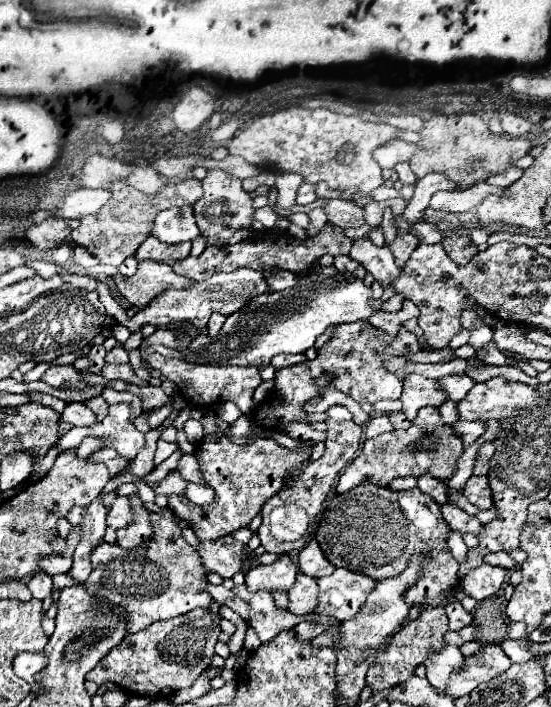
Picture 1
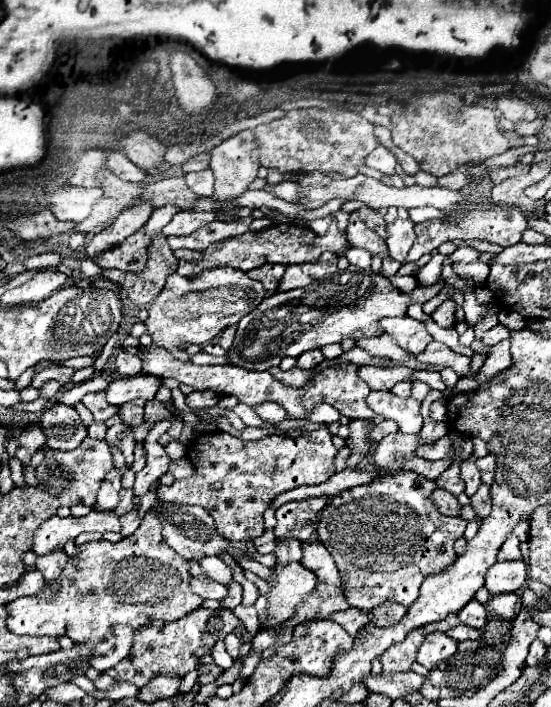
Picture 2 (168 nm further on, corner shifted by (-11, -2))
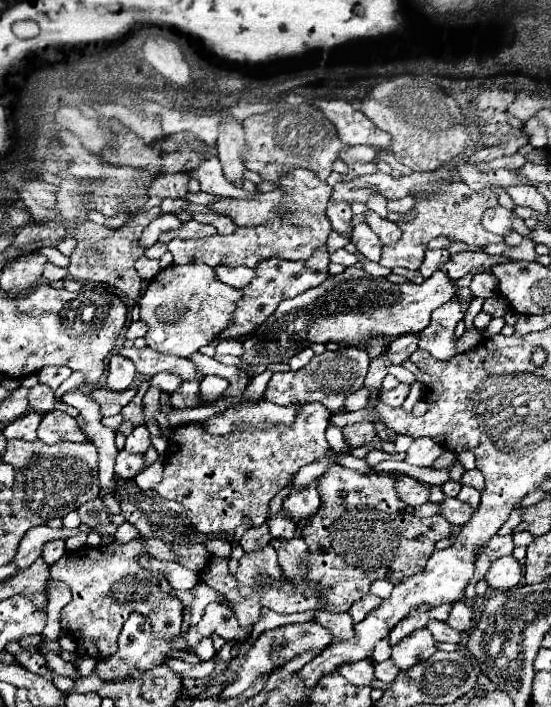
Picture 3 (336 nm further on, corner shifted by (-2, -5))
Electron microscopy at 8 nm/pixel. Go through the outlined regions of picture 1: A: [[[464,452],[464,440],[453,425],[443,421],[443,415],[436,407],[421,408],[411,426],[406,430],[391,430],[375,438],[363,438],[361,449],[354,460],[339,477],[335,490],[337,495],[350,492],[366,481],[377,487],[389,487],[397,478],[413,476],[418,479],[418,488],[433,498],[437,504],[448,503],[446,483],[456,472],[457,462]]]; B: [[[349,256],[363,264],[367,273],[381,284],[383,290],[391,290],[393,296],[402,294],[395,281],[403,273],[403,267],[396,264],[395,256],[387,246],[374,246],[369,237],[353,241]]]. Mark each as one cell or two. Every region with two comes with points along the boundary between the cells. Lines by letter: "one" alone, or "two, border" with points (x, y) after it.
A: two, border (418, 479), (424, 474), (429, 474), (446, 482)
B: one

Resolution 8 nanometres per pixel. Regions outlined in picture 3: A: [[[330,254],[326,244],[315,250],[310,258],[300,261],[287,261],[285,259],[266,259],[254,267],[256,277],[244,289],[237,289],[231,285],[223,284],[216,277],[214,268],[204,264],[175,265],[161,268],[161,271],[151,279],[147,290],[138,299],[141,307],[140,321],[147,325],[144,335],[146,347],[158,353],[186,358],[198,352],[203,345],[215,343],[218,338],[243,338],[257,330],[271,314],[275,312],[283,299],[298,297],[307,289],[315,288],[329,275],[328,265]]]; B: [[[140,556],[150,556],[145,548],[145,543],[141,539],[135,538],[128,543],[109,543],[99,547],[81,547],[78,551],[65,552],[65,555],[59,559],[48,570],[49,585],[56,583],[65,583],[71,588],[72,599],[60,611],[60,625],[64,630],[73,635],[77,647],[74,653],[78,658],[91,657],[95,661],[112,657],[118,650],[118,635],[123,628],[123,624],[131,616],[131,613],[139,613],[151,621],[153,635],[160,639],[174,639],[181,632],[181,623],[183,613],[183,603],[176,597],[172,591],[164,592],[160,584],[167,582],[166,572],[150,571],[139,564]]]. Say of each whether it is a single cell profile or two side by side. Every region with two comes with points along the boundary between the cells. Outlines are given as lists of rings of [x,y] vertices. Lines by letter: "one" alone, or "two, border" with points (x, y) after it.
A: two, border (240, 289), (241, 295), (231, 315), (231, 321), (218, 337)
B: one

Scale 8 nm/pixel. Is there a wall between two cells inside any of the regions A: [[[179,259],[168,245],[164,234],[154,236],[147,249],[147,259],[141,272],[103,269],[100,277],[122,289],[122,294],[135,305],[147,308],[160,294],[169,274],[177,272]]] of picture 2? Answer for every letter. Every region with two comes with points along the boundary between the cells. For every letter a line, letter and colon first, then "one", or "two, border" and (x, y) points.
A: one

